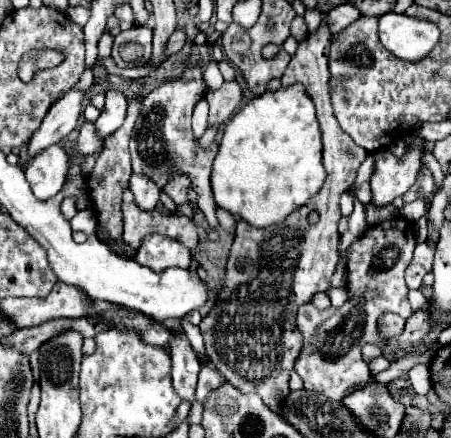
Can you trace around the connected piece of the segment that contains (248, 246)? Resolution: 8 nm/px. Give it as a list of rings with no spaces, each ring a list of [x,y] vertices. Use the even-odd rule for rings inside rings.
[[[322,20],[322,26],[318,28],[316,34],[308,34],[306,40],[298,46],[296,54],[292,56],[282,80],[282,86],[288,88],[292,84],[302,84],[306,88],[306,94],[312,98],[314,106],[316,106],[316,118],[320,122],[320,132],[322,132],[322,158],[324,158],[324,168],[326,168],[326,182],[322,186],[322,190],[312,198],[310,204],[302,206],[300,210],[296,210],[284,224],[280,226],[270,226],[270,228],[254,228],[246,222],[238,222],[236,228],[236,236],[234,236],[234,244],[230,248],[230,256],[228,256],[228,266],[226,266],[226,280],[224,286],[220,290],[218,296],[218,304],[208,312],[208,316],[200,322],[200,332],[204,336],[206,342],[206,356],[210,358],[210,362],[214,364],[214,368],[218,372],[222,372],[222,376],[236,388],[240,388],[242,392],[256,392],[262,396],[264,404],[278,412],[278,404],[280,400],[288,394],[288,378],[290,378],[290,370],[294,368],[294,360],[300,354],[302,348],[302,336],[300,332],[296,332],[296,310],[300,304],[310,302],[310,298],[316,292],[324,292],[330,288],[330,280],[332,274],[336,272],[336,264],[338,264],[338,220],[342,218],[340,212],[340,196],[342,192],[346,192],[358,172],[358,166],[362,164],[362,160],[366,158],[366,150],[358,148],[358,144],[354,144],[354,140],[350,140],[350,136],[346,136],[346,132],[342,132],[334,112],[332,112],[332,104],[330,104],[330,74],[328,74],[328,52],[330,52],[330,40],[332,34],[326,28],[326,22]],[[310,210],[318,210],[320,220],[318,224],[310,226],[308,224],[308,212]]]

